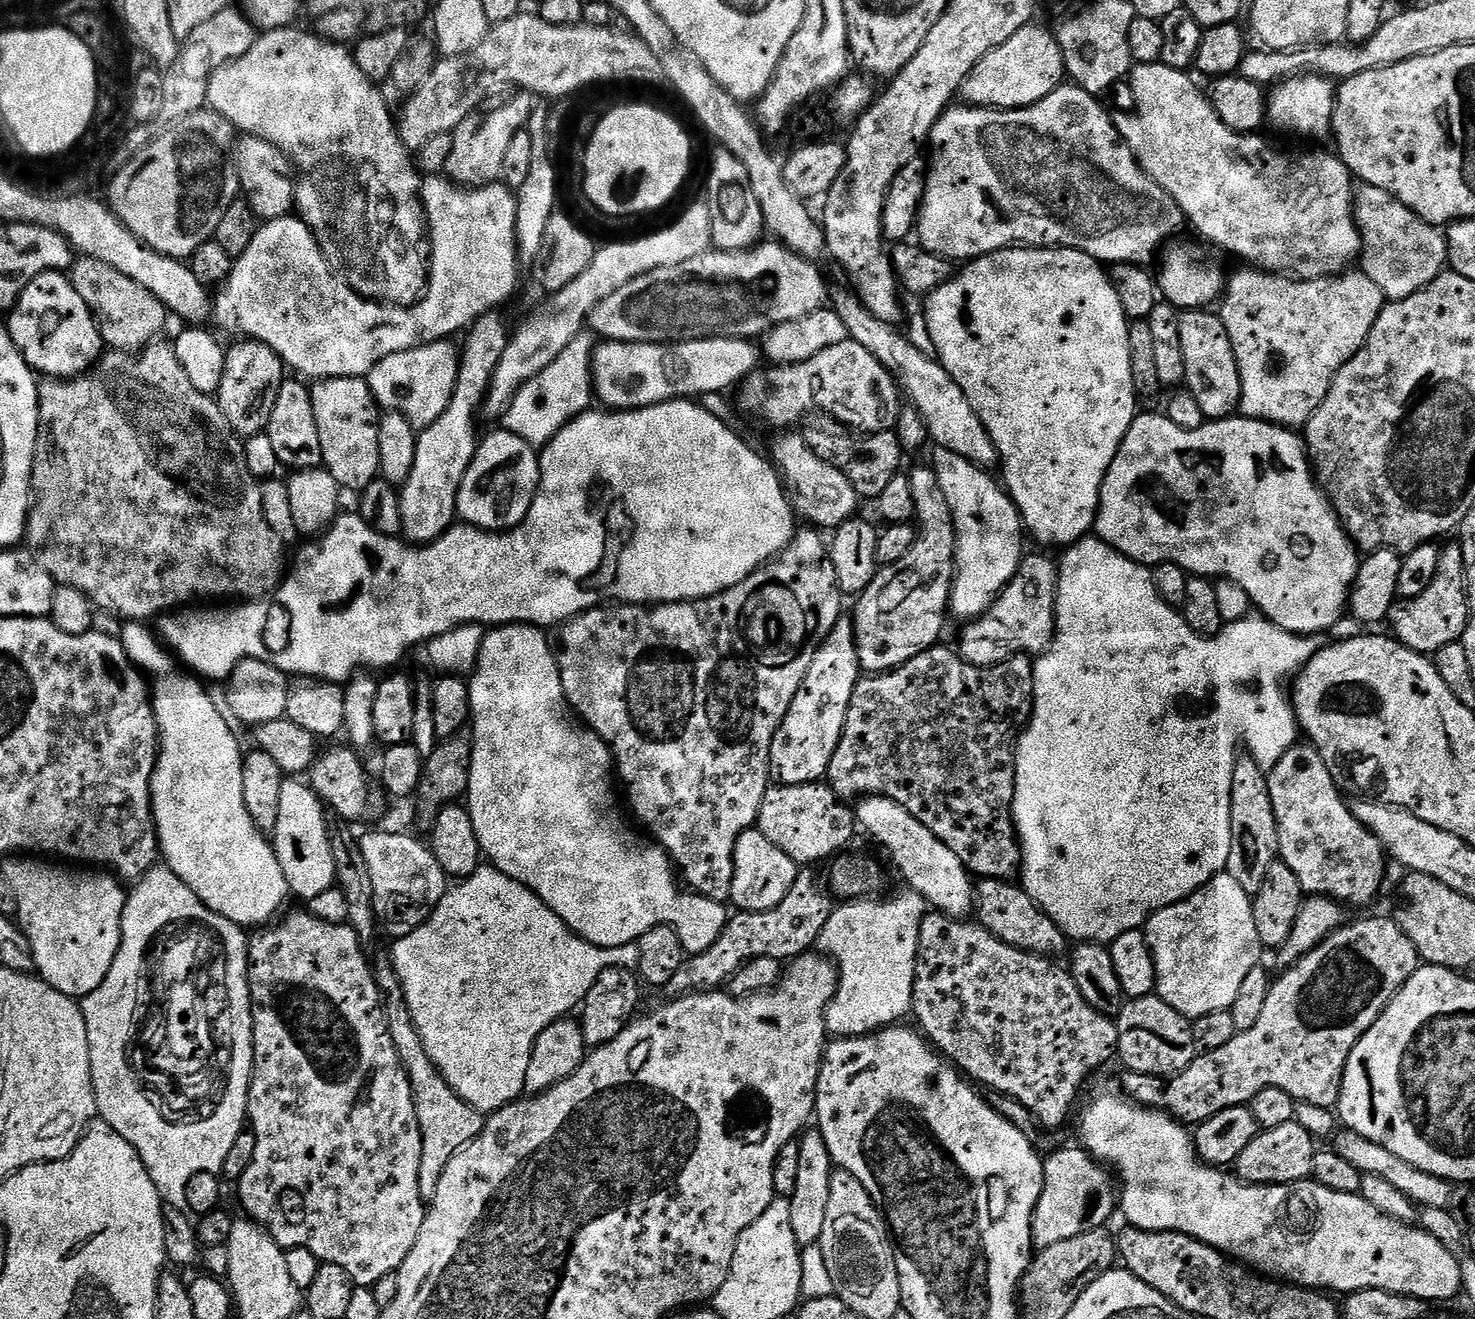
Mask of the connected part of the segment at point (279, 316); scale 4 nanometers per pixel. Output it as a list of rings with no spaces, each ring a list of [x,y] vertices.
[[[438,175],[424,176],[419,193],[420,203],[424,205],[424,218],[430,241],[430,271],[428,273],[428,286],[424,290],[424,295],[416,303],[408,308],[398,308],[378,304],[374,300],[366,300],[363,296],[358,295],[349,284],[344,283],[343,279],[334,271],[332,265],[328,263],[328,259],[322,254],[322,250],[318,246],[314,234],[306,226],[306,222],[301,220],[299,215],[289,214],[277,220],[261,223],[254,234],[254,242],[250,242],[250,246],[246,246],[242,255],[235,257],[232,272],[228,275],[227,280],[219,285],[220,293],[217,295],[215,293],[214,296],[212,306],[214,324],[216,320],[217,326],[221,328],[221,330],[219,329],[221,333],[233,332],[236,338],[257,340],[266,346],[270,346],[270,350],[279,354],[281,360],[291,371],[292,368],[296,371],[293,373],[299,374],[312,382],[329,380],[339,376],[367,377],[372,368],[378,366],[378,362],[382,362],[382,358],[390,358],[390,354],[398,354],[402,350],[417,348],[420,344],[433,344],[436,340],[448,340],[452,338],[455,332],[461,331],[460,333],[463,333],[471,328],[472,323],[478,317],[499,309],[501,307],[499,304],[506,303],[515,294],[516,283],[520,280],[522,265],[516,246],[516,192],[503,182],[488,184],[485,188],[461,188],[459,184],[452,183],[443,175]]]

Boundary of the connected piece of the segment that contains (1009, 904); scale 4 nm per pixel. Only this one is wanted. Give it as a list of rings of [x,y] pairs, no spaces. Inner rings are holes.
[[[981,879],[975,885],[976,902],[974,905],[978,923],[993,932],[1002,942],[1018,950],[1037,952],[1039,956],[1060,958],[1066,945],[1066,937],[1060,927],[1048,917],[1024,892],[1019,883],[1003,880]]]

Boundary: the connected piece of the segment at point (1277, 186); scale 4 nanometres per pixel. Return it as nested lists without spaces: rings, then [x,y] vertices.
[[[1136,64],[1130,73],[1130,85],[1132,84],[1132,96],[1136,99],[1136,112],[1127,116],[1124,112],[1116,112],[1114,119],[1116,128],[1122,134],[1122,138],[1130,146],[1130,150],[1136,155],[1136,161],[1178,202],[1178,206],[1184,211],[1184,219],[1189,225],[1192,224],[1205,236],[1203,239],[1209,245],[1217,244],[1220,248],[1225,248],[1228,252],[1233,252],[1236,256],[1241,256],[1245,265],[1265,272],[1275,272],[1293,277],[1298,280],[1323,280],[1326,276],[1339,276],[1349,266],[1361,259],[1362,245],[1360,243],[1360,231],[1356,225],[1356,214],[1354,211],[1354,177],[1349,172],[1344,161],[1339,155],[1328,152],[1308,152],[1305,156],[1291,156],[1288,152],[1276,152],[1272,144],[1267,144],[1260,134],[1245,134],[1230,130],[1222,118],[1212,109],[1212,104],[1207,95],[1199,88],[1194,81],[1188,77],[1187,71],[1179,68],[1171,68],[1165,64]]]

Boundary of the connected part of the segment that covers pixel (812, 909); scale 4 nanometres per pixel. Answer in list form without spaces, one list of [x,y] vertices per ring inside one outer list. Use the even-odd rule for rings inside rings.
[[[801,867],[796,873],[790,894],[786,894],[786,898],[782,898],[774,910],[737,911],[729,919],[714,946],[710,946],[710,950],[697,952],[685,959],[682,970],[670,978],[667,991],[672,992],[673,997],[678,997],[697,990],[720,990],[747,960],[774,958],[781,962],[791,962],[797,956],[813,951],[834,907],[829,885],[821,877],[820,881],[816,872],[815,867]]]

